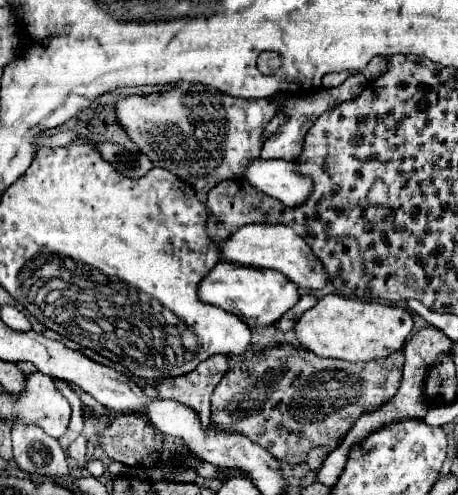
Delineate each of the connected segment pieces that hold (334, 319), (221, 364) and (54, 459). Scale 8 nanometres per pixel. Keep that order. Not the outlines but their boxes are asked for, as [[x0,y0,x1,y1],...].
[[294,294,412,362],[158,358,226,424],[12,426,68,478]]

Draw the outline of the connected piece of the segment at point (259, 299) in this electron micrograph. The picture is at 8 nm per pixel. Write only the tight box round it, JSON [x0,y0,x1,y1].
[198,262,298,328]

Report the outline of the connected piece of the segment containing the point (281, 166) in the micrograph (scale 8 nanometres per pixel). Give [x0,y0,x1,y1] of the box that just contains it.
[242,158,312,206]

